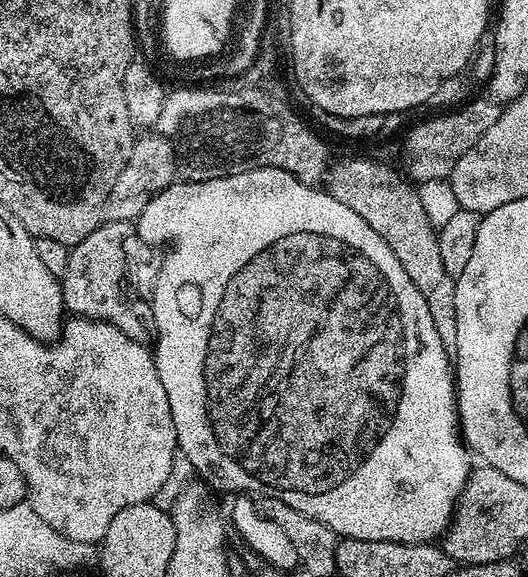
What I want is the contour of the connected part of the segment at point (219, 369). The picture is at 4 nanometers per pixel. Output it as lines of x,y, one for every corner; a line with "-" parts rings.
256,168
247,170
243,174
224,176
214,180
190,180
170,184
168,188
149,199
147,206
135,221
135,236
145,244
165,244
170,240
173,243
174,254
189,263
189,293
186,294
185,300
187,303
193,304
193,313
190,314
189,320
185,320
185,312
181,308
172,308
169,304
154,306
153,320
157,323
157,348
155,347
153,352
153,360
159,370
159,382
163,382
163,390
167,390
167,402
171,402
171,418
175,422
177,446
187,454
194,473
208,484
210,489
216,490
218,493
253,492
252,494
257,496
274,496
276,500
282,500
287,506
323,522
332,532
336,532
338,537
350,536
351,538
386,540
387,542
428,544
436,541
444,533
452,521
457,500
461,497
461,491
471,471
471,463
469,464
471,456
459,431
455,372
451,367
451,356
446,352
438,332
435,331
435,322
431,322
431,310
427,310
427,302
423,298
423,294
419,294
415,282
411,282
411,278
407,278
403,266
399,266
399,258
395,258
395,254
391,254
391,246
387,246
387,242
383,242
383,238
379,238
379,234
375,234
375,230
371,230
371,226
367,226
367,222
363,222
363,218
359,218
359,214
355,214
355,210
343,206
343,202
335,202
335,198
331,198
329,193
320,187
299,182
294,176
287,174
287,170

